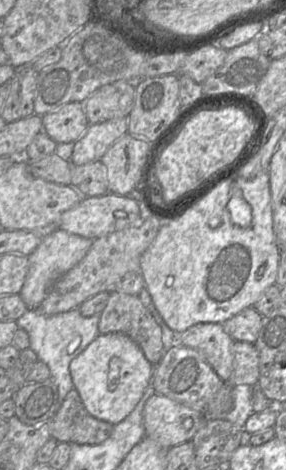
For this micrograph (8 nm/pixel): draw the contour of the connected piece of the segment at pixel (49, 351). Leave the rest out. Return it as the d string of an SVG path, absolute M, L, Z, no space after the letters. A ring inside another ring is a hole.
M78 308L55 315L45 315L37 310L27 309L16 321L18 328L22 328L28 333L29 348L36 353L38 360L49 367L51 378L58 388L60 406L66 395L74 388L69 370L70 363L100 334L98 330L99 319L100 313L83 316ZM75 336L80 336L79 346L74 352L68 353L67 347Z

